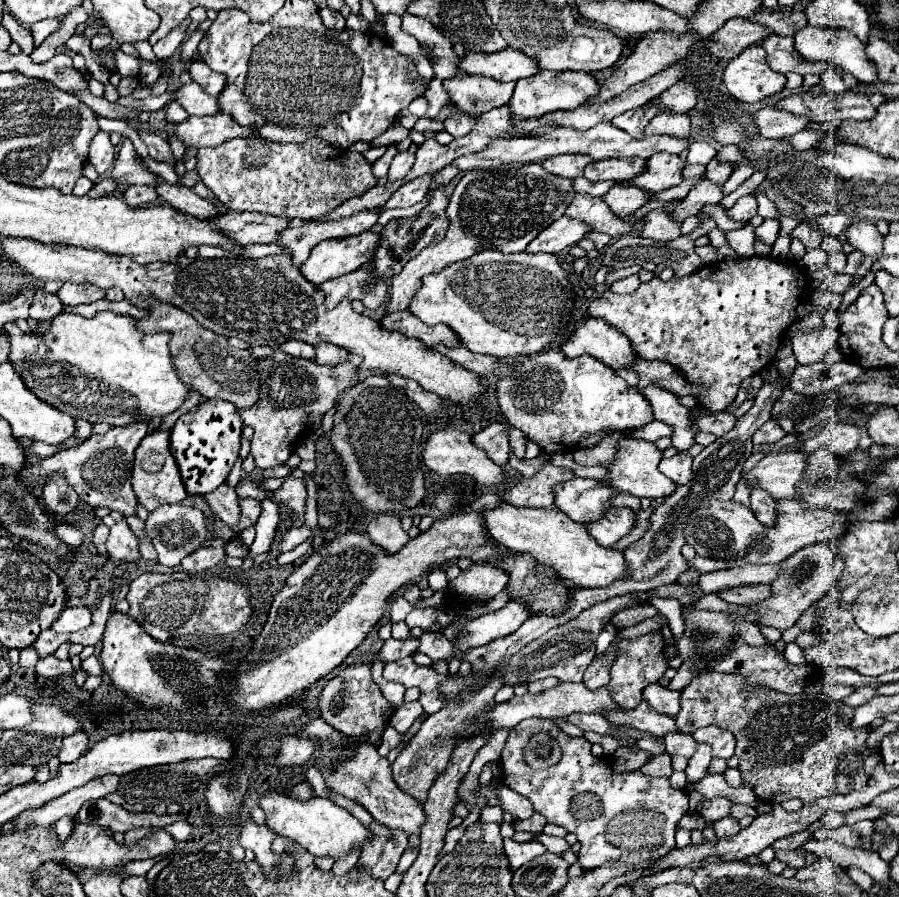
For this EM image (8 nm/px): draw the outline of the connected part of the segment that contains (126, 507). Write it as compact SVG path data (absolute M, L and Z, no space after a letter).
M139 422L133 426L117 426L111 428L105 434L93 434L85 442L61 450L49 458L43 458L35 464L25 464L19 470L19 482L27 488L35 488L37 484L45 484L47 476L55 476L55 472L61 472L67 476L67 482L83 502L89 506L107 506L109 510L117 510L123 516L135 516L137 514L137 498L131 488L131 470L133 470L133 458L135 448L139 446L141 438L147 434L147 422Z

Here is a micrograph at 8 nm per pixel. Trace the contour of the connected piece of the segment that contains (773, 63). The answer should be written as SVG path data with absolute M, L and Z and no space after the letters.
M769 34L761 46L767 52L767 64L771 66L771 70L779 72L779 74L787 74L787 72L797 72L801 76L805 74L821 74L827 68L837 68L835 64L823 64L823 62L811 62L799 56L799 52L795 50L793 38L787 36L779 36L779 34Z

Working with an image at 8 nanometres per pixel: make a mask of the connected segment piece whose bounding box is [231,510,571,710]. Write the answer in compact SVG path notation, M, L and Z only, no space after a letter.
M475 510L435 520L427 532L409 540L397 554L375 548L367 534L351 532L337 536L313 552L275 596L263 632L237 668L231 702L243 710L263 710L271 704L283 704L291 694L309 688L315 680L339 666L347 654L365 640L383 618L387 602L397 590L417 582L425 572L457 562L459 558L503 568L509 576L509 600L527 600L527 604L531 604L531 616L539 616L539 612L559 616L563 604L567 604L567 596L571 596L567 580L525 552L497 550L499 544L487 536L483 512Z

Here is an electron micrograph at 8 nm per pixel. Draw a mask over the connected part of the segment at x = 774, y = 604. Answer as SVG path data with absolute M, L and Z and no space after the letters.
M827 540L823 544L813 544L813 546L801 548L799 552L795 552L793 556L783 560L781 566L783 566L783 576L779 576L777 580L771 582L773 596L751 608L757 610L759 624L767 624L767 626L773 626L783 632L795 624L795 620L805 612L805 608L809 608L815 600L825 596L835 586L835 580L843 572L843 558L837 552L837 542Z

